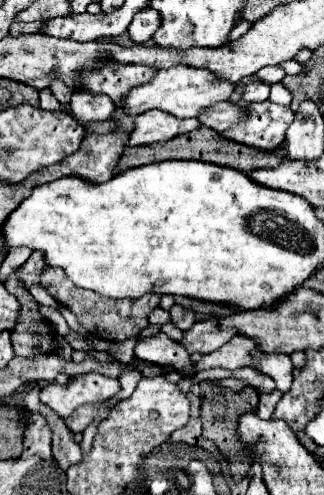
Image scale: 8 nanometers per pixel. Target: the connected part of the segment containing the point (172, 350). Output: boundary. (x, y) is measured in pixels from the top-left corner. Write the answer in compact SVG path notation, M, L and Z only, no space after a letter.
M164 332L138 338L134 346L134 358L174 370L184 370L184 372L192 370L192 360L186 348L168 338Z

